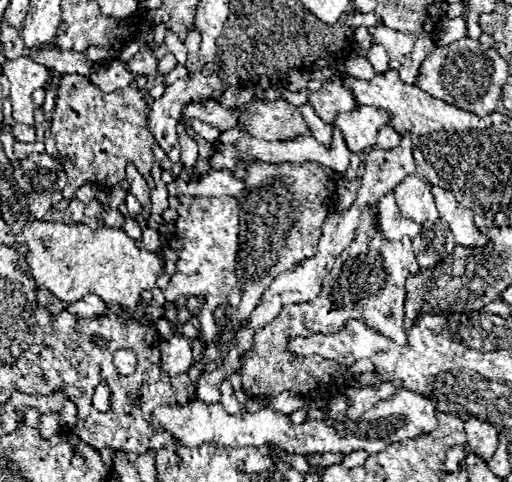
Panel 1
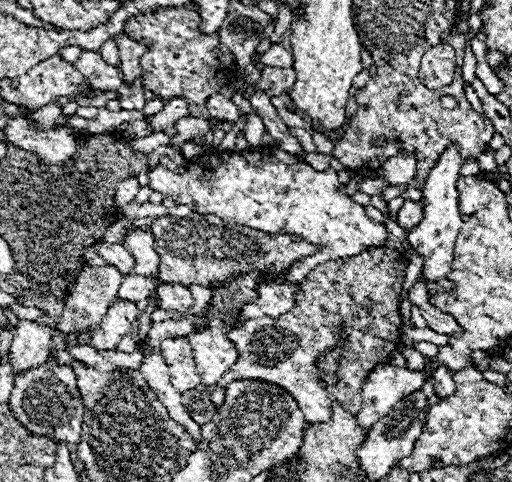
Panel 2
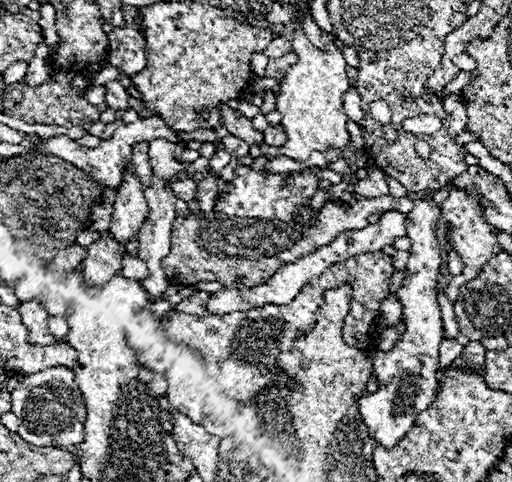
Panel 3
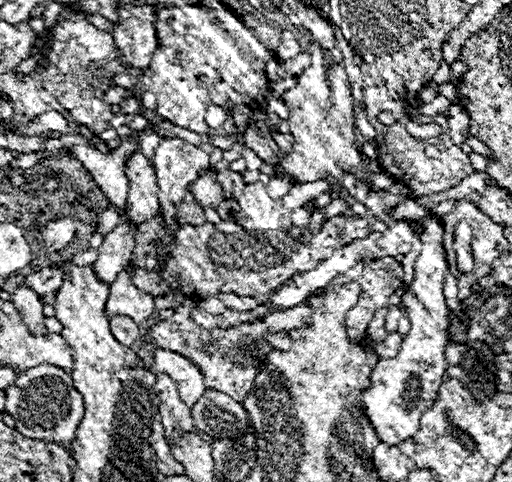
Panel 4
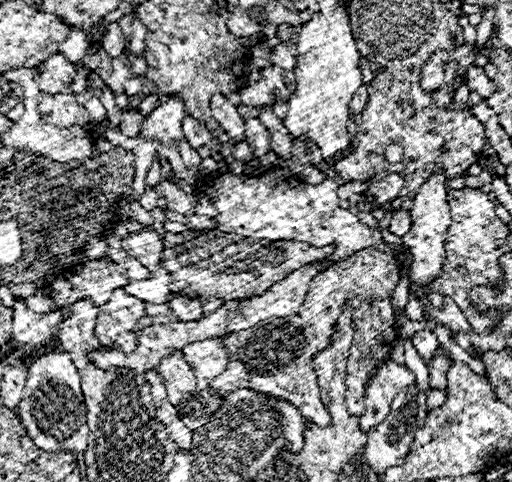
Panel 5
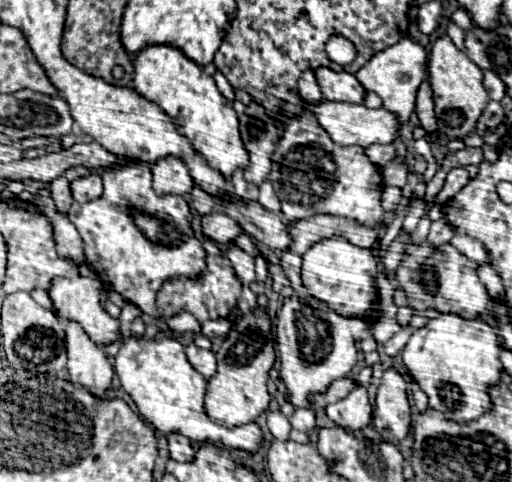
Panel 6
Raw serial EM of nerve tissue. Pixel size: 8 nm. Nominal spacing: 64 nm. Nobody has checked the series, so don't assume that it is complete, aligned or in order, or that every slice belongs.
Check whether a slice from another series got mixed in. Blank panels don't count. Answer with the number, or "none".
6

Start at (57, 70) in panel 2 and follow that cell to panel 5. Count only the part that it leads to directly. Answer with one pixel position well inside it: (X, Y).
(55, 71)

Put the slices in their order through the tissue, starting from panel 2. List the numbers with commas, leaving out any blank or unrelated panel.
2, 5, 1, 3, 4

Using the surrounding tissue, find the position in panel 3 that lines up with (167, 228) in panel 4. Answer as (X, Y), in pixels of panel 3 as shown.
(158, 222)

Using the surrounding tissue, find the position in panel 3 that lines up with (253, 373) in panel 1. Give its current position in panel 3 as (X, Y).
(373, 263)

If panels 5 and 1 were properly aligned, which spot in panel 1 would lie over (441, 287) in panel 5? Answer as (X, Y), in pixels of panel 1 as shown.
(263, 449)

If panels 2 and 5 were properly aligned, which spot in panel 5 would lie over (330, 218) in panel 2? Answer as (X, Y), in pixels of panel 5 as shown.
(331, 227)

